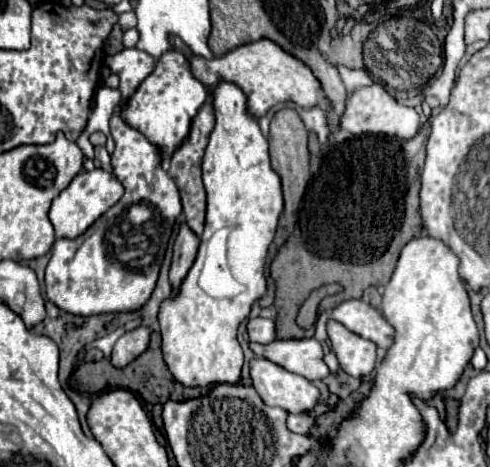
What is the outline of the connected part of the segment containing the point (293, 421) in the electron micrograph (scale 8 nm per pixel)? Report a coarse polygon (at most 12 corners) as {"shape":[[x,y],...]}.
{"shape":[[312,412],[288,416],[288,430],[310,434],[316,416]]}

